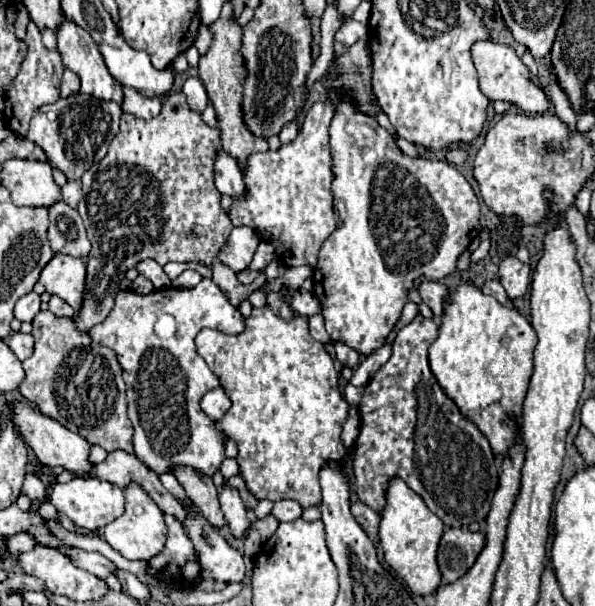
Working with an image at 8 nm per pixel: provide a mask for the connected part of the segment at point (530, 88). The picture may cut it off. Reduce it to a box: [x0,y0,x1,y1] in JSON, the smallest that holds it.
[472,42,548,114]

